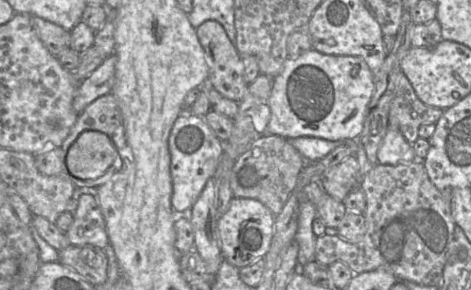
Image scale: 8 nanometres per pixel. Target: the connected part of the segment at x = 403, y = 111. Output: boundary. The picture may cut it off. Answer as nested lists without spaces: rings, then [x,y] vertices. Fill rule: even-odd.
[[[404,73],[397,75],[396,93],[389,110],[389,126],[397,127],[411,145],[419,138],[420,126],[436,124],[444,111],[423,103]]]

